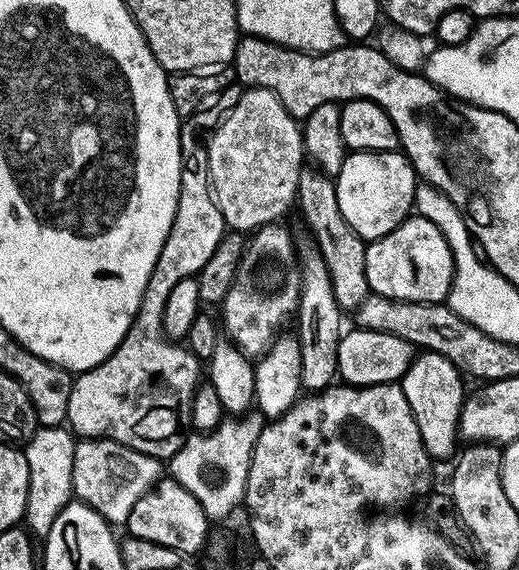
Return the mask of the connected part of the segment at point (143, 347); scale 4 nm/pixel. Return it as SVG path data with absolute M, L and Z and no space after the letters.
M219 106L210 107L181 124L182 168L176 217L164 249L156 257L152 277L144 285L140 309L122 344L100 365L75 378L68 401L66 423L79 436L110 439L161 461L169 461L184 445L191 426L193 397L204 375L203 364L190 348L164 333L164 305L178 282L197 277L208 265L208 257L216 253L216 245L228 231L210 188L207 151L208 132L217 126L221 113Z

